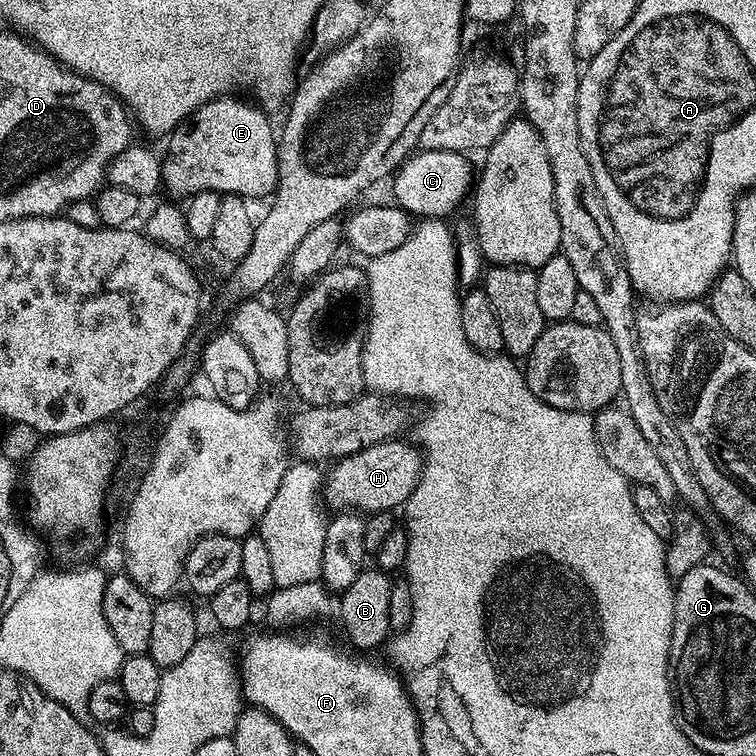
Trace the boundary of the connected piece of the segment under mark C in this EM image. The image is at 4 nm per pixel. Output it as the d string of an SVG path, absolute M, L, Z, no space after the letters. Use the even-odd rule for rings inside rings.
M420 150L408 157L391 177L395 207L413 218L448 218L464 195L474 188L474 168L469 157L450 150ZM396 199L396 200L395 200Z

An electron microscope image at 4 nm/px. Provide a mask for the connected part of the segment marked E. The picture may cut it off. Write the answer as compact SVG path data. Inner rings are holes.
M225 94L206 102L167 137L172 153L162 160L163 191L187 198L199 192L218 192L230 196L271 197L280 179L276 161L277 133L264 117L265 109L255 103L235 100Z

